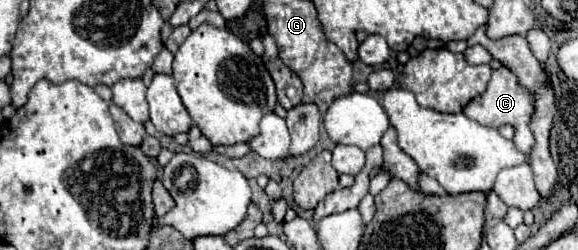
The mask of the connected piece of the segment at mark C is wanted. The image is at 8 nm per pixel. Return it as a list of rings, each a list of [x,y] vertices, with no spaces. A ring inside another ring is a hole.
[[[498,68],[492,72],[492,78],[488,82],[488,88],[478,98],[470,100],[464,106],[464,114],[485,126],[502,126],[510,124],[514,128],[514,140],[520,140],[518,148],[524,148],[524,154],[528,154],[534,146],[534,136],[530,130],[530,118],[534,114],[534,92],[518,84],[518,78],[508,68]],[[524,138],[524,144],[522,144]]]

